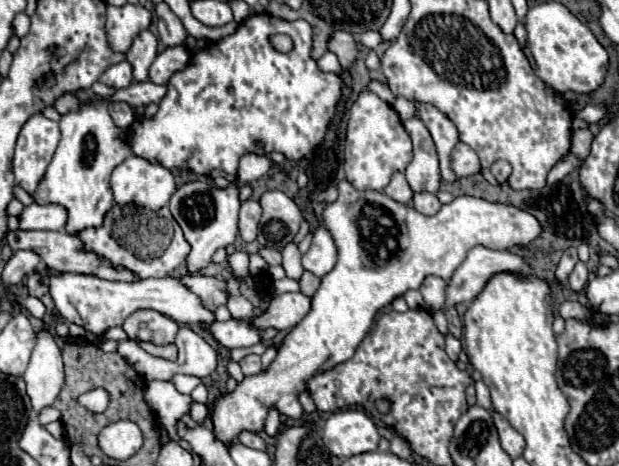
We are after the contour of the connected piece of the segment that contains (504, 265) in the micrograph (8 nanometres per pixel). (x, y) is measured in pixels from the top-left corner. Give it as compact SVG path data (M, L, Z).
M478 245L478 247L472 247L472 249L468 251L466 259L462 261L462 265L454 271L454 275L450 277L450 281L448 281L448 285L446 285L446 301L444 301L444 307L442 307L442 311L444 311L446 319L448 319L448 331L450 331L454 337L460 337L460 333L462 333L462 323L458 321L456 305L458 305L458 303L468 303L468 301L472 301L472 299L482 291L482 287L486 285L486 281L488 281L494 273L500 273L500 271L526 273L526 271L530 271L530 269L524 265L522 257L514 255L512 251L494 251L494 249L486 249L486 247L480 247L480 245Z

